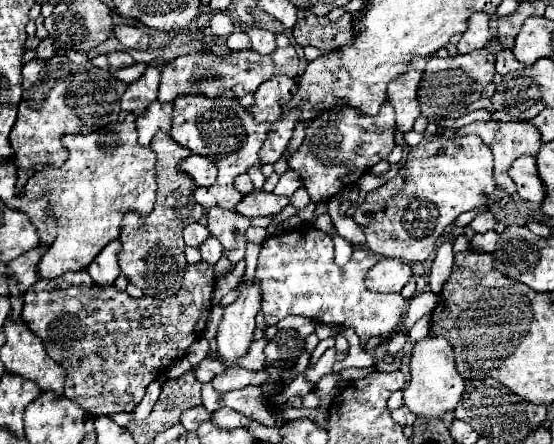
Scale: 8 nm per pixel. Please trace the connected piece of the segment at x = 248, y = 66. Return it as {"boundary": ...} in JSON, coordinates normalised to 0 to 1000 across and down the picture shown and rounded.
{"boundary":[[[498,77],[498,117],[473,126],[458,113],[426,113],[408,135],[390,131],[372,108],[354,113],[336,126],[321,126],[303,140],[292,158],[292,180],[285,198],[289,230],[314,230],[325,212],[368,212],[368,216],[426,216],[437,221],[448,207],[462,207],[462,198],[498,167],[534,171],[538,167],[538,122],[520,90],[516,77]]]}

